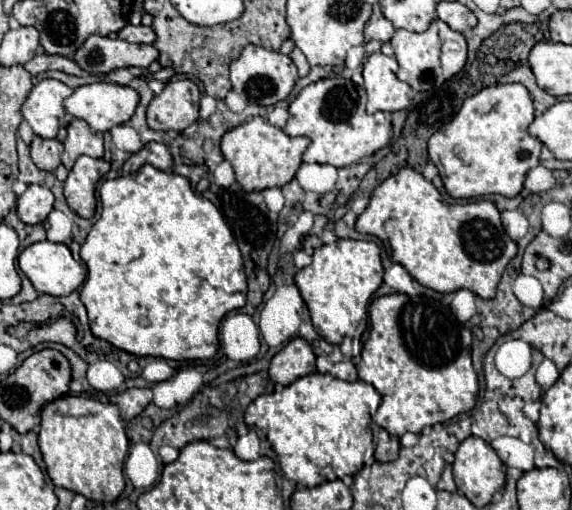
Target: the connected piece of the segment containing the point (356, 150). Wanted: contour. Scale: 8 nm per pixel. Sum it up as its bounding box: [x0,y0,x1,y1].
[285,72,396,167]

